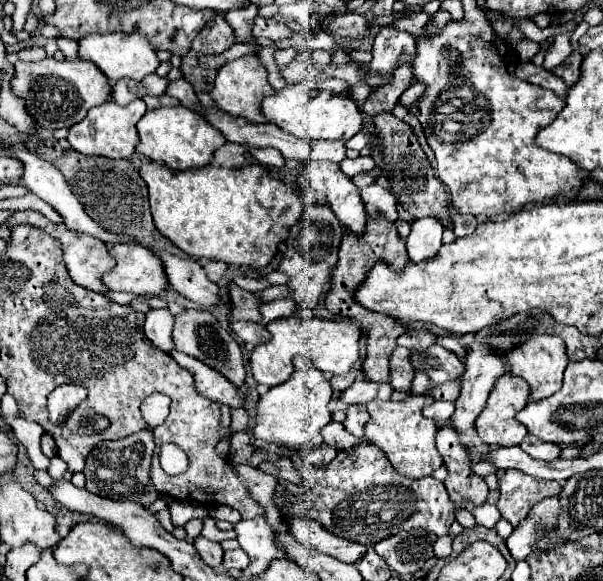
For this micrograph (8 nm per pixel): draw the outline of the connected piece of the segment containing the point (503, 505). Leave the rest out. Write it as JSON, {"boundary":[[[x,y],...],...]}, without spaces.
{"boundary":[[[509,470],[503,478],[499,478],[499,492],[501,498],[497,502],[497,508],[501,516],[517,526],[535,502],[559,494],[561,486],[557,480],[537,480],[521,474],[521,470]]]}

